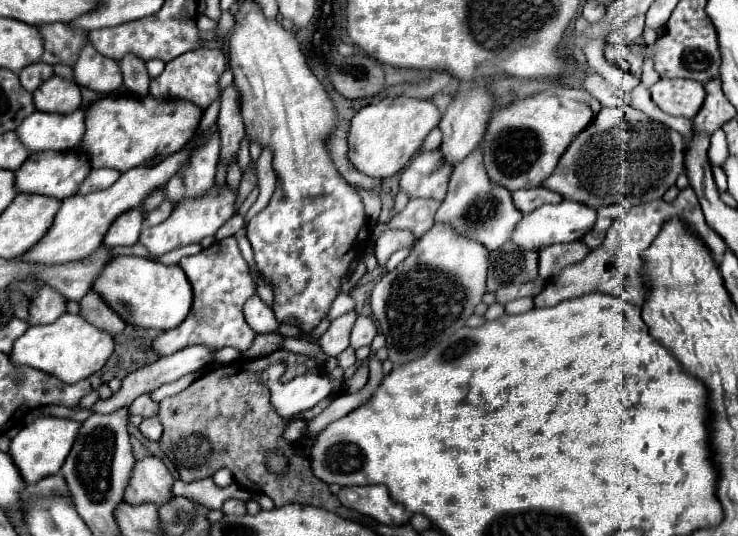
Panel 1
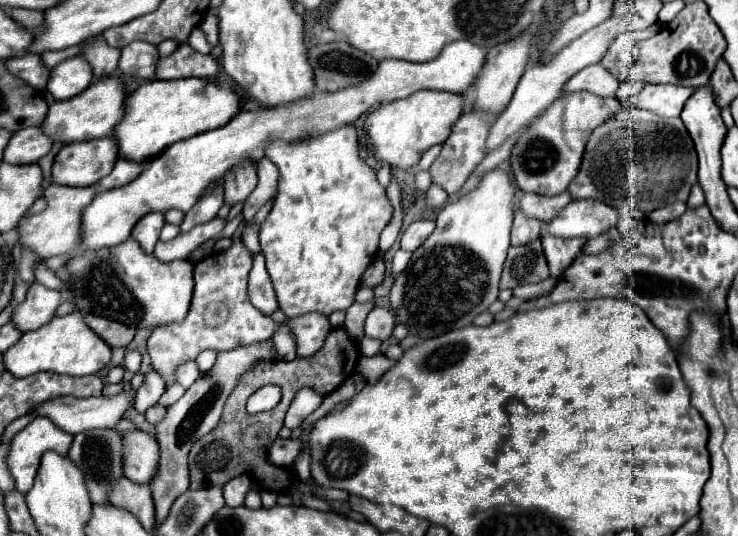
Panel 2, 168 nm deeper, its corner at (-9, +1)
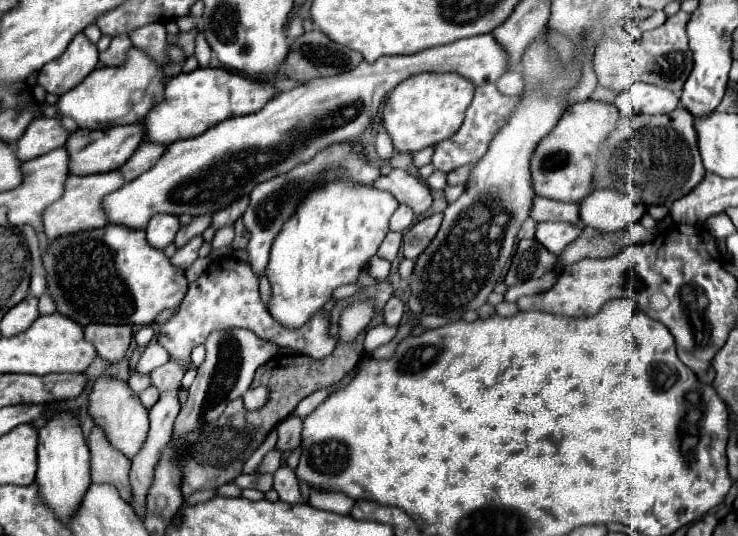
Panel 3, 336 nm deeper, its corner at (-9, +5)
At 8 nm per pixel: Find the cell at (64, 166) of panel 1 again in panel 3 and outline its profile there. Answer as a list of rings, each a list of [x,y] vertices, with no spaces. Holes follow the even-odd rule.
[[[139,124],[129,126],[117,126],[107,130],[75,130],[65,144],[65,150],[69,154],[69,170],[77,176],[89,176],[89,174],[101,174],[117,170],[125,160],[135,152],[135,148],[143,142],[143,130]]]

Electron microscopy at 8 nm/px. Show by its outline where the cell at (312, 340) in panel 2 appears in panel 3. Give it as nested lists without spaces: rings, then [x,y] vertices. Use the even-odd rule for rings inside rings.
[[[233,256],[215,258],[215,262],[211,262],[207,266],[207,270],[195,282],[189,284],[189,292],[187,292],[183,304],[177,308],[177,312],[167,322],[159,324],[157,342],[167,350],[169,362],[155,368],[149,374],[153,380],[153,386],[159,390],[161,396],[159,396],[159,402],[149,410],[149,420],[151,420],[149,438],[147,438],[145,446],[141,448],[141,452],[133,458],[133,468],[131,468],[131,486],[133,486],[133,498],[135,498],[133,508],[141,518],[145,512],[145,496],[147,496],[147,488],[153,478],[153,468],[159,460],[161,450],[165,448],[165,444],[171,438],[173,420],[179,412],[181,378],[189,370],[191,350],[197,344],[203,344],[207,340],[207,336],[215,330],[247,328],[265,340],[273,340],[281,348],[291,348],[293,352],[307,354],[311,358],[325,358],[335,348],[335,340],[329,334],[329,322],[331,322],[331,314],[319,310],[301,328],[287,328],[287,326],[279,324],[261,304],[259,280],[253,276],[251,266]]]

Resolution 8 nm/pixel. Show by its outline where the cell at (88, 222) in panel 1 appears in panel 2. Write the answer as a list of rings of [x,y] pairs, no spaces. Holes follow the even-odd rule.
[[[457,40],[453,44],[447,44],[437,58],[423,64],[405,60],[381,60],[377,72],[373,72],[365,84],[353,84],[353,88],[343,88],[341,92],[329,94],[315,92],[315,96],[309,100],[297,100],[297,104],[285,104],[285,108],[273,108],[273,112],[261,112],[261,108],[241,112],[221,128],[207,130],[183,142],[175,142],[159,156],[155,156],[139,178],[121,188],[99,192],[95,196],[95,200],[83,212],[81,250],[111,248],[125,242],[131,236],[133,226],[149,212],[167,212],[171,208],[189,212],[201,196],[223,184],[225,174],[235,164],[241,164],[245,160],[257,164],[261,158],[265,158],[265,140],[269,140],[269,136],[281,136],[281,140],[321,136],[321,132],[331,132],[333,128],[341,128],[341,124],[353,124],[375,104],[407,98],[417,90],[447,90],[463,94],[475,84],[485,64],[485,54],[487,50],[479,44]]]

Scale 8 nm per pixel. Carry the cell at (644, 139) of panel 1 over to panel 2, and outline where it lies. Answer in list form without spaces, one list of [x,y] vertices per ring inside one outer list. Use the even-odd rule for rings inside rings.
[[[621,108],[617,116],[613,116],[593,132],[585,150],[581,170],[573,184],[569,186],[569,194],[575,200],[593,198],[619,210],[639,208],[641,212],[649,214],[665,204],[673,204],[677,200],[685,202],[695,182],[697,182],[697,152],[681,118],[665,118],[663,122],[661,118],[657,120],[653,112],[631,108],[629,116],[629,108]]]

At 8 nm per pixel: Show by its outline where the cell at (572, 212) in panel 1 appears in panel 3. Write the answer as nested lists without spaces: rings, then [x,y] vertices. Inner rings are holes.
[[[593,190],[579,204],[581,224],[599,232],[623,230],[643,214],[645,206],[635,194],[621,194],[615,190]]]

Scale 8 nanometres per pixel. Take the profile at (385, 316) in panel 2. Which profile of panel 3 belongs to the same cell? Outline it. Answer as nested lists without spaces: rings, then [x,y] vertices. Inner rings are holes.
[[[391,296],[383,308],[383,322],[387,326],[397,326],[401,318],[403,318],[403,302],[399,298]]]

